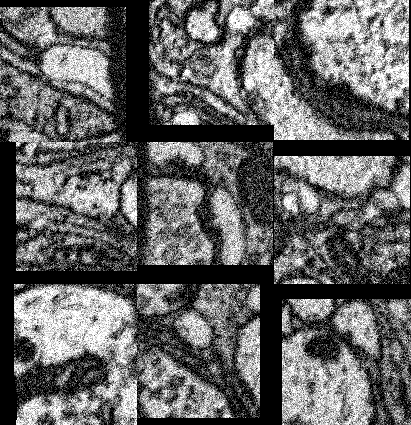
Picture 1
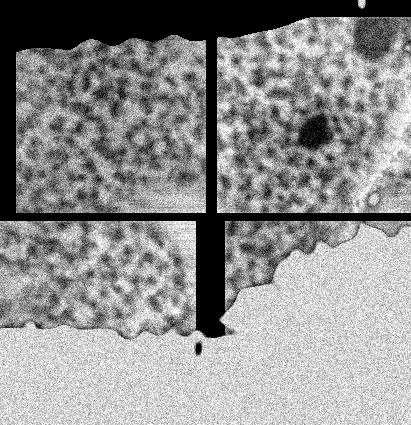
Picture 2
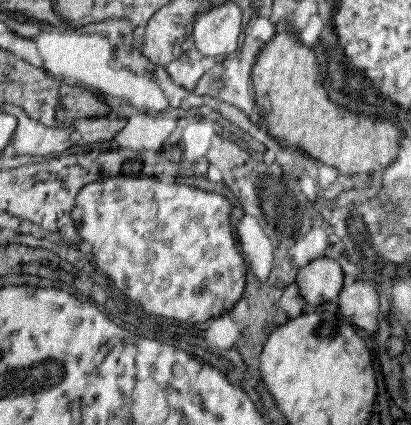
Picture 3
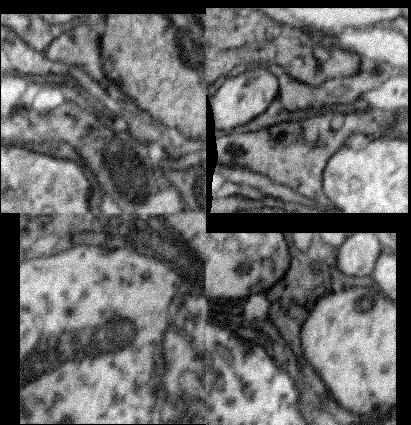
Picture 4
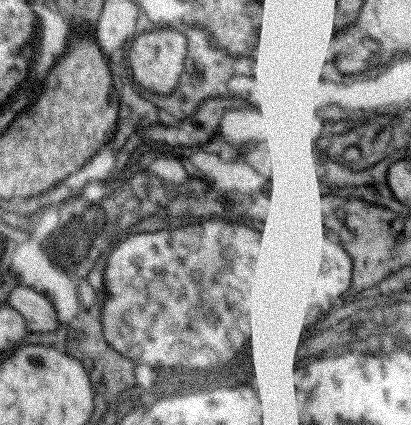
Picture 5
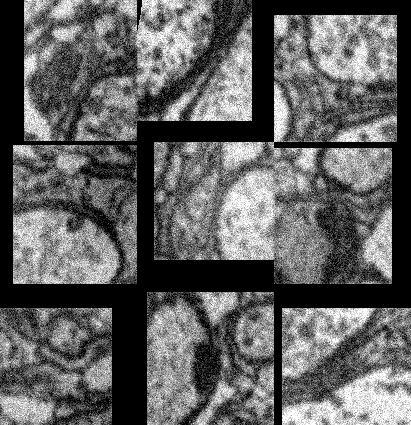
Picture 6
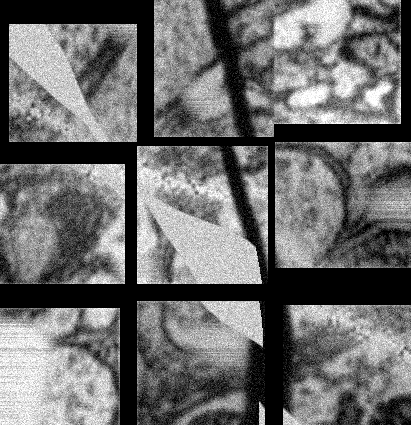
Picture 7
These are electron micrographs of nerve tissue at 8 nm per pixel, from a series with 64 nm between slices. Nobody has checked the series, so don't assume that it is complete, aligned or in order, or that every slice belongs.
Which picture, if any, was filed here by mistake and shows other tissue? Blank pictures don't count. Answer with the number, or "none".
2

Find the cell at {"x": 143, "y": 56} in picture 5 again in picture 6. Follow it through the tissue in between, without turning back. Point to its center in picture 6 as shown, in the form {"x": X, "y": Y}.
{"x": 259, "y": 332}

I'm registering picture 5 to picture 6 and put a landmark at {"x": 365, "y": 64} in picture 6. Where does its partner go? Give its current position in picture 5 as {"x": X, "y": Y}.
{"x": 156, "y": 346}

